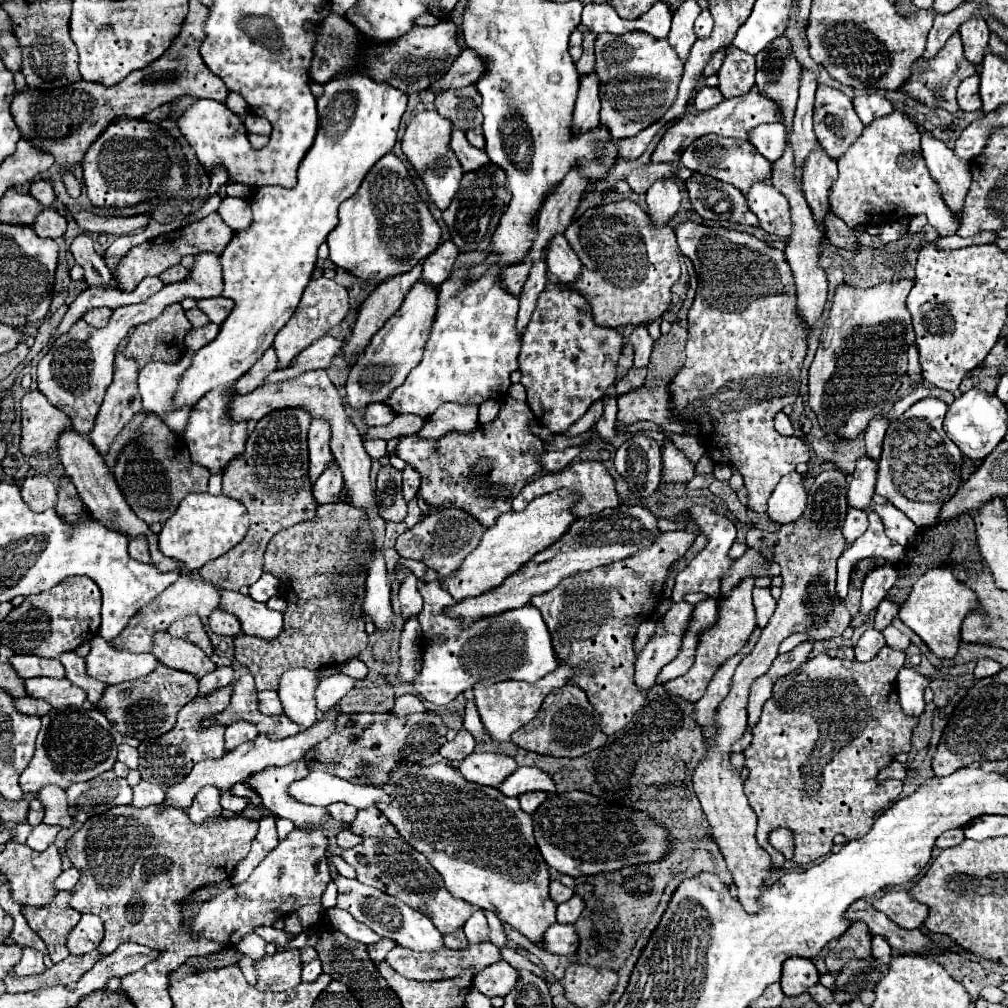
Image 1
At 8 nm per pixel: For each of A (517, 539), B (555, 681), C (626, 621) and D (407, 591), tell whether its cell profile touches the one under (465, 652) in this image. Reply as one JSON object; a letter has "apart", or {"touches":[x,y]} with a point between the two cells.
{"A":{"touches":[446,590]},"B":{"touches":[516,679]},"C":{"touches":[547,629]},"D":{"touches":[421,597]}}

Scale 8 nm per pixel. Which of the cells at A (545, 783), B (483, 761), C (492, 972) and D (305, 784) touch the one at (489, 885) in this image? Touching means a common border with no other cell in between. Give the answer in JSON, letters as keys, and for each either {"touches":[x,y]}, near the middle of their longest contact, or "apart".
{"A":{"touches":[505,794]},"B":{"touches":[473,781]},"C":"apart","D":{"touches":[385,793]}}

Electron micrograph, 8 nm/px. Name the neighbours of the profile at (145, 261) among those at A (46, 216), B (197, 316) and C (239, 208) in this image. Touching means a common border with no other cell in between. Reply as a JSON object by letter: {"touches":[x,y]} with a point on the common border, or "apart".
{"A":"apart","B":"apart","C":{"touches":[225,222]}}

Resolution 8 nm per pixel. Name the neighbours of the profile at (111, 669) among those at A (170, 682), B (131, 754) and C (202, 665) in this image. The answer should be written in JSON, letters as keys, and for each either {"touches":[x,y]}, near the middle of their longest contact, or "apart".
{"A":{"touches":[135,678]},"B":"apart","C":{"touches":[156,657]}}

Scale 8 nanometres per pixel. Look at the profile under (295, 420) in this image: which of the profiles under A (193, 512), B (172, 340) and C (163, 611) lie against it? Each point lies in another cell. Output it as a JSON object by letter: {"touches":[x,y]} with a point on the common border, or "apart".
{"A":{"touches":[243,536]},"B":"apart","C":{"touches":[209,580]}}

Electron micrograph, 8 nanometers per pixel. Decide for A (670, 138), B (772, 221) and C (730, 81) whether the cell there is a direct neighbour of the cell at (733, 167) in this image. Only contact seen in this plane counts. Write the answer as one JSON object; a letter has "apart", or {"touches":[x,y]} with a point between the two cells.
{"A":{"touches":[710,133]},"B":{"touches":[756,181]},"C":"apart"}

